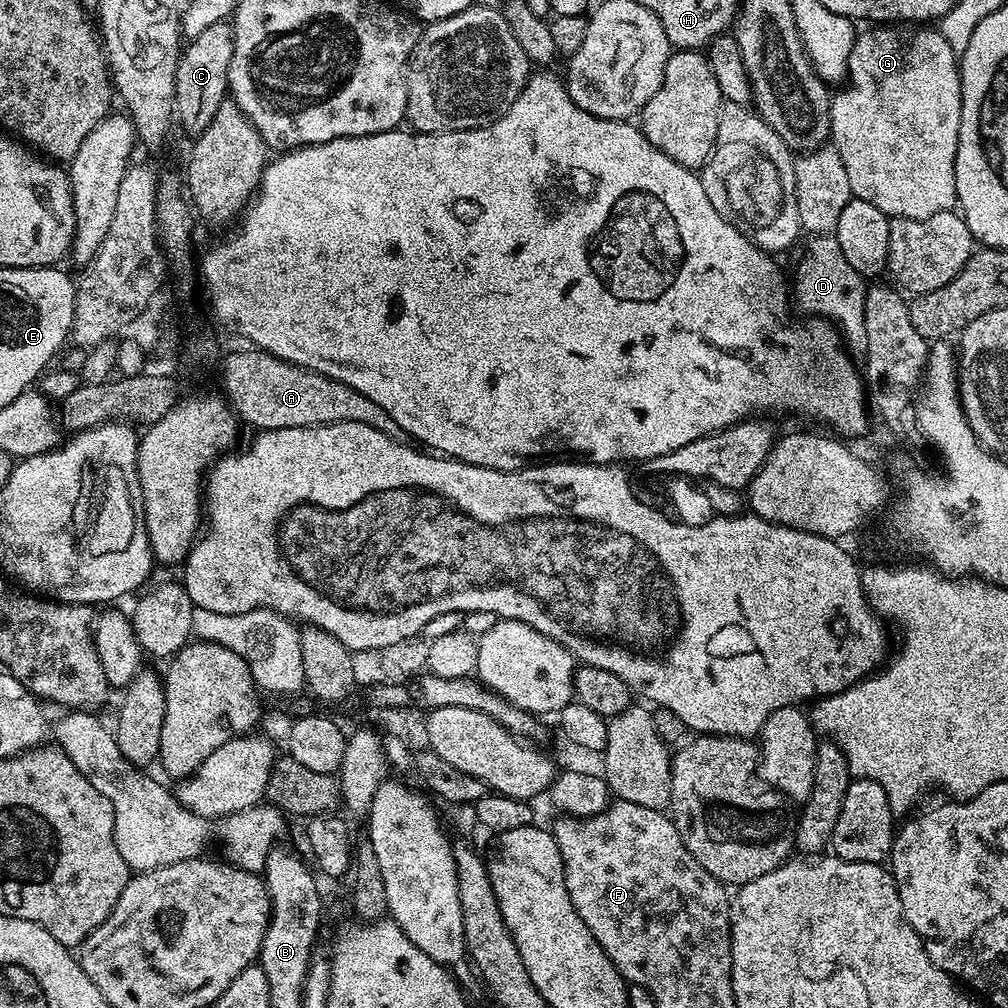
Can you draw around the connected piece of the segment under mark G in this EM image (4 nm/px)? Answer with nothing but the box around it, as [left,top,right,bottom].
[830,22,962,220]

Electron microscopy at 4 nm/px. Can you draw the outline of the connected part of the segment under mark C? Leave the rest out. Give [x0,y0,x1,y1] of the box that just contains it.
[175,20,234,138]

